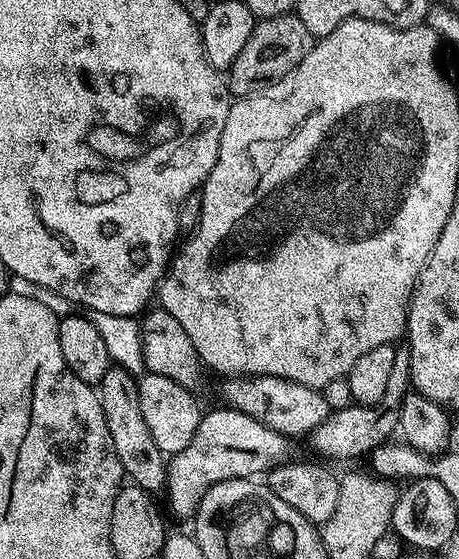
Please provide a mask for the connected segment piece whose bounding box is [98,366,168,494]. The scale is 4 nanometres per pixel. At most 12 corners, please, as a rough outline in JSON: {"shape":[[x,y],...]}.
{"shape":[[102,374],[98,395],[125,477],[168,486],[168,460],[138,406],[137,379]]}

